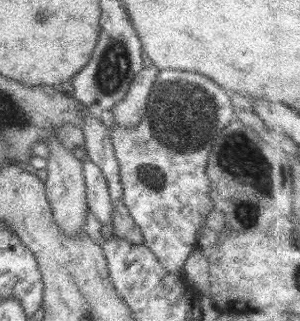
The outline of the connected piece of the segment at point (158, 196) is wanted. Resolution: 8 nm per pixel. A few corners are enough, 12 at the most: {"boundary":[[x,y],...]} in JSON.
{"boundary":[[159,70],[114,122],[122,202],[178,278],[214,209],[207,162],[234,120],[208,76]]}

